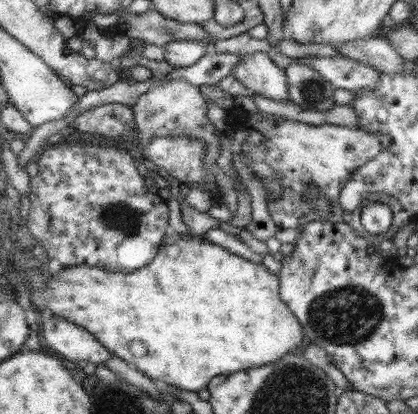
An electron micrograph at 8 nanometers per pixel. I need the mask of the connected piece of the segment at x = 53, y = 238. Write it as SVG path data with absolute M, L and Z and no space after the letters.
M83 144L48 145L38 158L38 173L31 179L29 215L26 227L44 247L48 257L62 267L89 265L105 271L133 272L156 259L169 232L171 210L167 200L149 191L135 169L133 157L127 151L107 147L83 147Z

